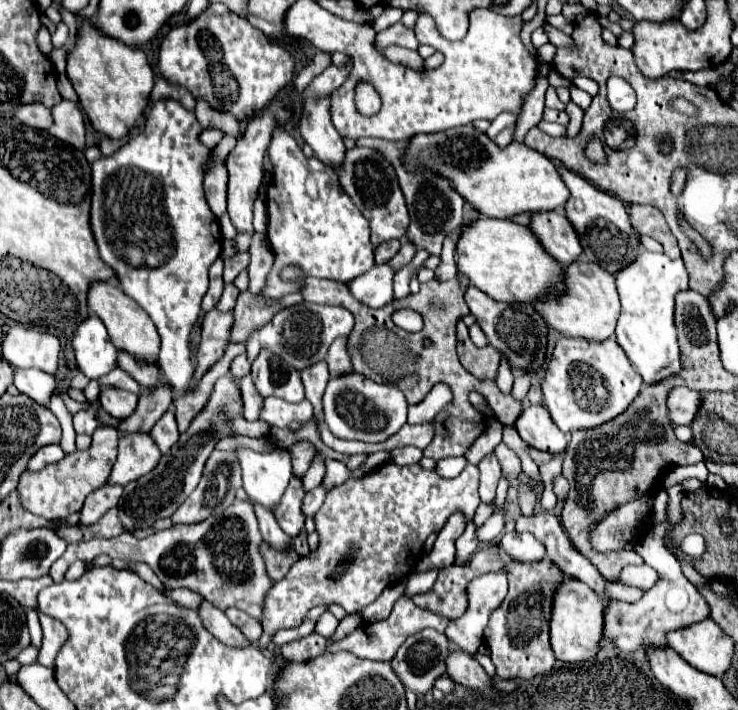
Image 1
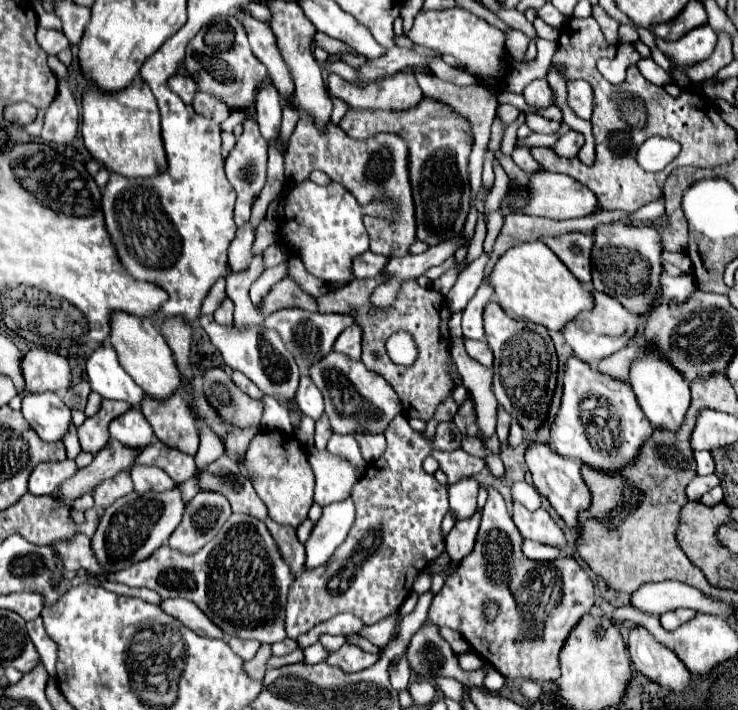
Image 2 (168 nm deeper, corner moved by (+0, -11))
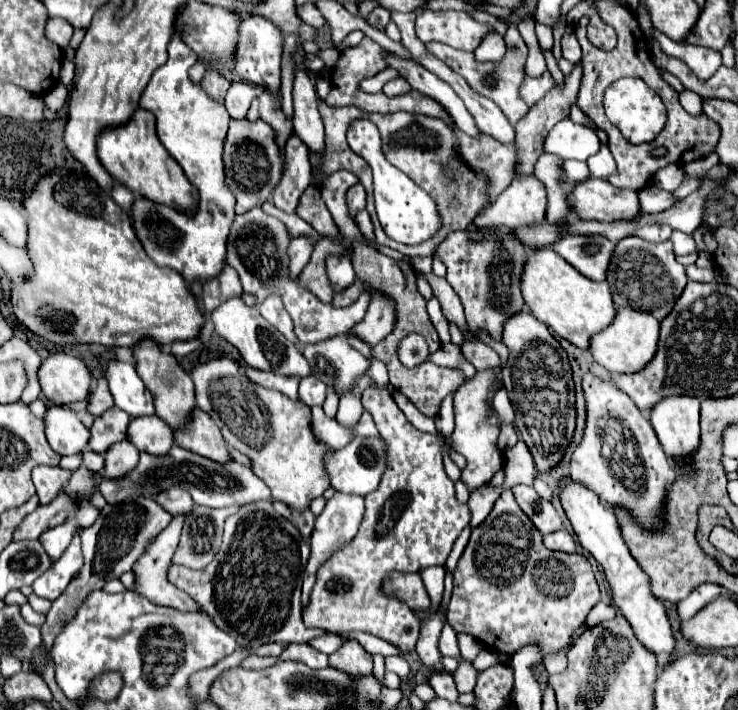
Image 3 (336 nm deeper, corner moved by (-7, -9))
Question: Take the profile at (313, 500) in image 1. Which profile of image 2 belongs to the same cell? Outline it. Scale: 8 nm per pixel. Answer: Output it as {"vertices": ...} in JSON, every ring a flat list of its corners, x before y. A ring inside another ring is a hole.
{"vertices":[[318,448,310,450,308,462,316,476,314,502,326,506,350,498,352,488,360,478,352,462,348,462,338,454,332,454,328,450,318,450]]}

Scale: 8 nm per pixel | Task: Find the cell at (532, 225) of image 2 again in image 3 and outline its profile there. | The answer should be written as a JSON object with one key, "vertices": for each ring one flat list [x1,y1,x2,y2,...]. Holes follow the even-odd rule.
{"vertices":[[649,186,645,190,639,192,639,200,641,200,641,212,645,214,655,214,655,212,663,212,667,208,671,208,677,200,671,196,671,192,665,192,657,186]]}

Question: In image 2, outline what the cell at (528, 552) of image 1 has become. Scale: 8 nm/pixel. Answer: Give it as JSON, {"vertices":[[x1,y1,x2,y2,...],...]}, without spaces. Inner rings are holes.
{"vertices":[[524,540,522,550,532,560,554,560,554,558,558,558,562,554,560,548,554,548,554,546,548,546,548,544,540,544,540,542,534,542,534,540]]}

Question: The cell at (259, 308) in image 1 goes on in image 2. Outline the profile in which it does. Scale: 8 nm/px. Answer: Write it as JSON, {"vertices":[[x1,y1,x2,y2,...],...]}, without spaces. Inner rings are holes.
{"vertices":[[286,278,282,282,278,282,272,292,266,296,264,304,262,304,262,312,264,314,272,314,280,308,302,308,302,310,310,310,310,312,318,312,318,304,316,298,306,294,292,278]]}

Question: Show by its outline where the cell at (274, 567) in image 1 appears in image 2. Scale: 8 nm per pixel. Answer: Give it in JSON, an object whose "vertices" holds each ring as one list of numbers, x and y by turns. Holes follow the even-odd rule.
{"vertices":[[268,516,266,520,266,526,270,530,270,534,274,536,282,556,286,556,286,562,290,562,292,570,298,574,304,570,304,546,298,542,296,538,296,530,290,528,290,526,282,526,282,524,274,524,274,520]]}

